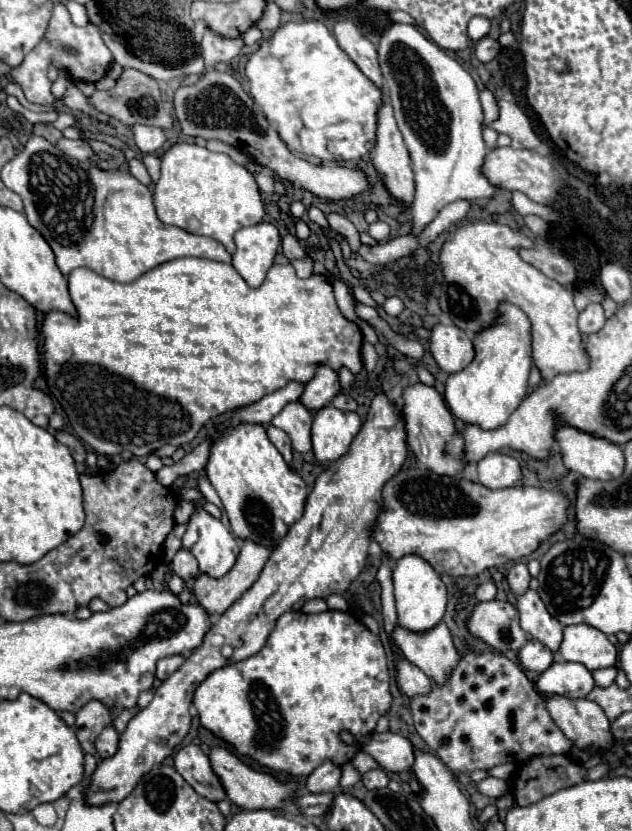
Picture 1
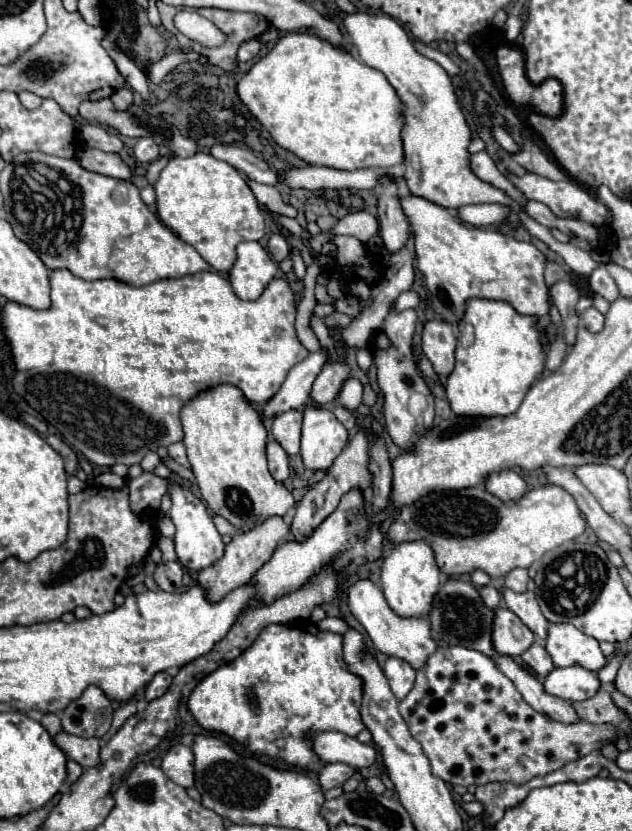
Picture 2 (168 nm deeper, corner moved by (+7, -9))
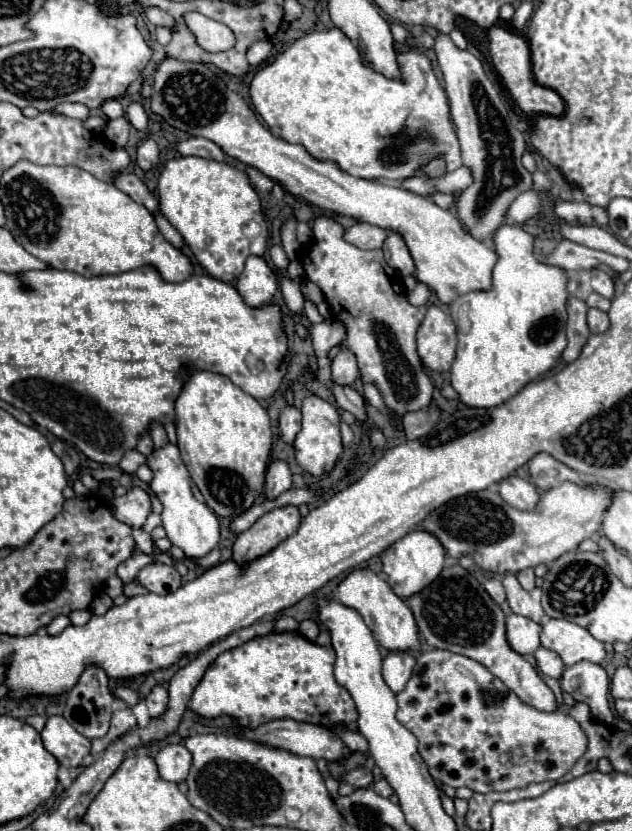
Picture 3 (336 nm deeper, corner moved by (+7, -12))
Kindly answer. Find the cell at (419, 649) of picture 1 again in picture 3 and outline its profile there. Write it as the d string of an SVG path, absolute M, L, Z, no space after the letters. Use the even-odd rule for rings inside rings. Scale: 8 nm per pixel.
M354 569L336 587L336 599L356 609L370 627L374 639L388 651L418 651L418 627L406 601L402 601L390 585L370 569Z

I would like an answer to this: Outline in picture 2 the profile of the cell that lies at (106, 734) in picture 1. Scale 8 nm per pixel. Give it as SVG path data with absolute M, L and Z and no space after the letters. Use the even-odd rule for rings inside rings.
M60 732L54 742L68 754L68 758L76 760L82 768L98 766L100 762L100 740L98 738L80 738L66 732Z

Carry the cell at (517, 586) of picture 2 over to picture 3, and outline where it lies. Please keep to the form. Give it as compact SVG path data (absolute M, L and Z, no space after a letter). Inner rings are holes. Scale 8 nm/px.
M524 569L524 571L520 571L516 577L518 577L520 585L522 585L526 591L532 591L532 589L536 587L536 575L534 575L534 569Z

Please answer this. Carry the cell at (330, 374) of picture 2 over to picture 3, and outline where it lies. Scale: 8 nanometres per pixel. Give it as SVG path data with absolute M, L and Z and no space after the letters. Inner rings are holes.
M346 345L340 347L338 355L332 361L332 379L338 385L352 385L358 379L358 363L354 353Z

